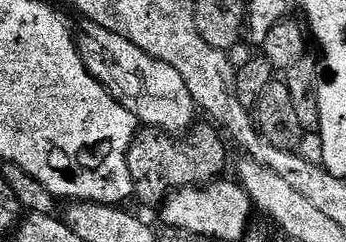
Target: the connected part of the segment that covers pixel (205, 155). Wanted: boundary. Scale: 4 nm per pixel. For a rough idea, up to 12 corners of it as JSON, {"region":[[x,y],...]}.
{"region":[[142,127],[126,154],[133,198],[157,208],[226,167],[219,128]]}

